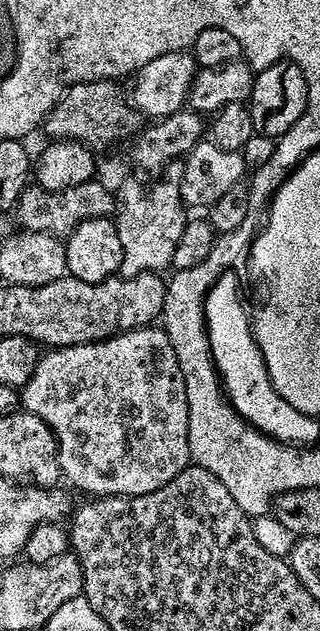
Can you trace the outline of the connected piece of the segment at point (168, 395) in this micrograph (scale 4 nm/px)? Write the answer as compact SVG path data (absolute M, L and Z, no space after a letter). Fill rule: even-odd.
M161 326L140 327L133 331L123 331L106 340L94 343L68 345L55 347L43 353L38 360L32 378L20 390L22 396L21 407L40 417L50 428L54 429L54 437L58 440L58 464L61 475L71 480L82 492L94 492L99 497L106 496L138 496L148 494L150 491L159 490L165 483L172 481L183 472L191 463L190 447L188 446L188 398L184 390L184 378L180 370L180 362L176 358L176 350L172 350L172 342L168 338L166 329Z

